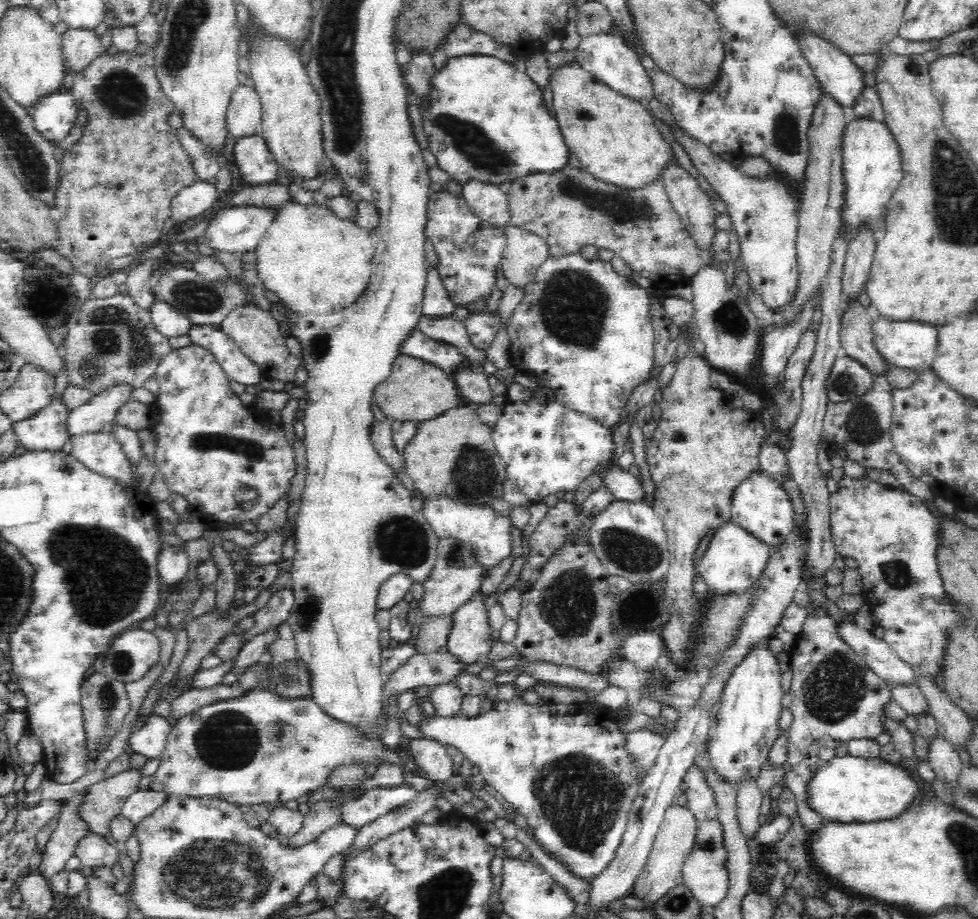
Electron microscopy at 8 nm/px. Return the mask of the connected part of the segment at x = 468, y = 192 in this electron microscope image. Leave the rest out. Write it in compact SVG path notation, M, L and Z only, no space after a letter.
M470 181L463 186L463 197L470 211L480 220L503 231L512 225L509 202L500 187Z

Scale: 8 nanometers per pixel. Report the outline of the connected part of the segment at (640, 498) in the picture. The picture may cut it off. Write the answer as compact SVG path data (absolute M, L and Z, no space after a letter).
M617 465L606 476L604 485L610 487L610 491L614 493L617 501L647 504L646 492L644 492L644 486L641 482L632 476L630 472L622 471Z

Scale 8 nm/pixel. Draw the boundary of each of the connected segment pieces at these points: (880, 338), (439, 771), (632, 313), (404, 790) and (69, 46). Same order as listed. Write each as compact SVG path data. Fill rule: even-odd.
M880 314L873 322L874 344L882 356L898 368L926 370L934 362L939 341L939 328L928 322L908 319L892 319Z
M432 738L411 742L415 763L424 776L436 783L450 781L456 775L456 764L443 744Z
M579 253L563 255L560 257L548 256L542 265L535 270L534 278L526 283L522 288L523 298L518 306L515 306L506 318L506 332L510 339L509 356L511 366L514 366L516 372L520 374L529 374L540 380L541 386L552 388L556 396L556 401L566 406L568 410L573 410L578 414L588 417L598 424L612 430L612 426L622 418L624 407L627 406L630 397L635 390L646 384L657 372L657 355L655 350L655 332L650 320L650 290L647 289L644 282L640 280L628 280L626 277L618 275L614 271L611 262L604 262L600 259L586 259Z
M404 784L388 788L369 787L363 795L341 804L340 823L360 830L380 814L416 800L418 793Z
M68 29L61 34L61 54L67 70L75 74L102 54L101 40L94 31Z

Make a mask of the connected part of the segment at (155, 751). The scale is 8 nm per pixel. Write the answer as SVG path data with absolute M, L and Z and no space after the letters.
M156 714L149 718L146 726L140 727L130 736L130 746L135 753L140 753L148 759L160 756L166 748L168 736L173 726L166 716Z

